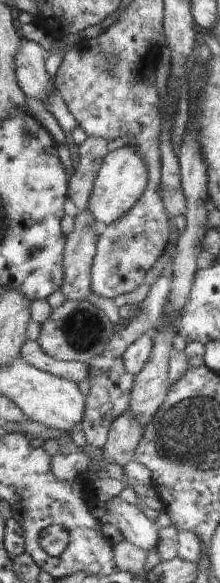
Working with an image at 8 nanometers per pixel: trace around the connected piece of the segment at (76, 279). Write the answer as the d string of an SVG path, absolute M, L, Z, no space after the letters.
M82 211L74 220L74 229L67 238L67 250L64 259L64 283L61 293L70 301L86 301L86 297L93 292L91 275L94 259L97 254L97 243L99 242L98 231L103 225L90 213Z

